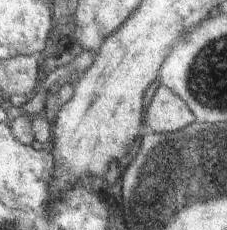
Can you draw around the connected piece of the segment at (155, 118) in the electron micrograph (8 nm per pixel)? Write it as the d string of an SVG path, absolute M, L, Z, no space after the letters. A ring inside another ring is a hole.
M163 84L144 111L144 128L153 133L172 133L195 122L196 116L186 102Z

